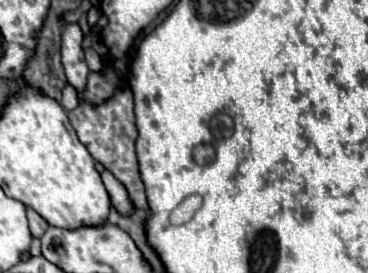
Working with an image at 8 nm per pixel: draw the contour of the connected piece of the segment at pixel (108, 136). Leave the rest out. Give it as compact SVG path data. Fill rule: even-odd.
M130 88L118 90L110 100L106 100L104 104L98 104L98 106L78 104L78 138L80 138L80 142L88 148L88 152L92 154L94 160L98 160L106 170L110 170L114 174L116 180L120 180L126 186L130 202L138 208L148 210L144 186L142 186L140 172L138 172L138 160L136 160L136 152L134 152L136 136L138 136L138 132L136 132L136 124L134 124L134 98L132 98Z

